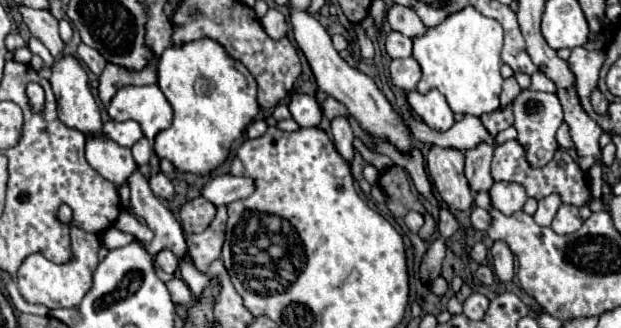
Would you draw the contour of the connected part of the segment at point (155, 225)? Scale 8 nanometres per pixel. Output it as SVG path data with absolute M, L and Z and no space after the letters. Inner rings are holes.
M139 170L131 174L129 188L131 188L131 202L127 210L131 210L135 216L141 216L155 234L151 242L140 241L147 248L147 252L155 256L161 250L171 250L179 260L191 260L181 224L151 192L147 178Z

